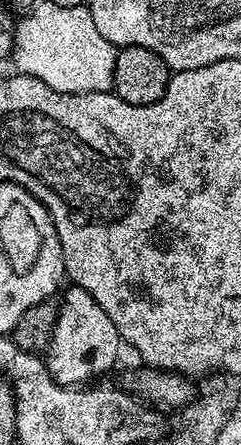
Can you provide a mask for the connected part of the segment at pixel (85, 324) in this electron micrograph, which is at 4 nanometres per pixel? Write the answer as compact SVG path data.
M78 287L71 290L61 300L59 318L53 327L51 344L47 346L45 360L51 378L64 387L77 387L87 383L98 373L107 373L119 357L121 338L113 319L105 315L101 303L89 295L89 291Z

